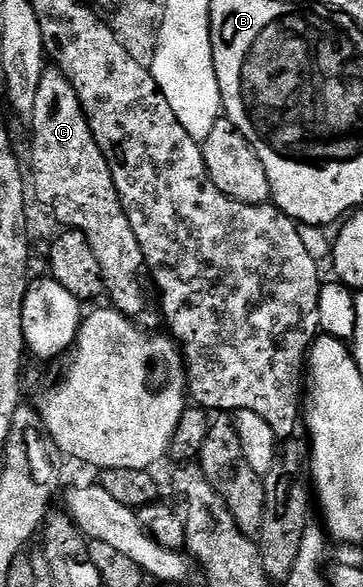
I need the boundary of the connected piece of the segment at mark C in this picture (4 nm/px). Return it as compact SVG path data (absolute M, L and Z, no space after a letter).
M47 66L44 74L40 78L40 90L36 90L36 106L34 113L28 118L29 124L34 126L34 141L30 144L30 164L28 160L28 172L32 177L32 192L38 195L38 200L42 204L47 204L50 207L50 212L56 219L62 223L67 229L75 232L82 232L88 238L88 242L92 242L92 250L96 253L96 258L100 262L100 270L104 274L104 286L106 287L105 295L110 296L109 303L118 312L131 318L138 318L142 312L142 307L146 304L146 292L142 289L142 276L144 280L144 269L146 268L146 259L140 250L140 242L136 242L136 234L132 234L132 222L128 222L128 218L124 214L124 206L120 202L120 198L116 194L116 182L112 182L112 170L108 170L108 162L104 158L104 154L100 150L100 146L96 146L96 138L92 134L92 130L88 126L88 118L82 109L80 98L76 94L76 90L72 86L72 82L68 82L68 78L59 68Z

